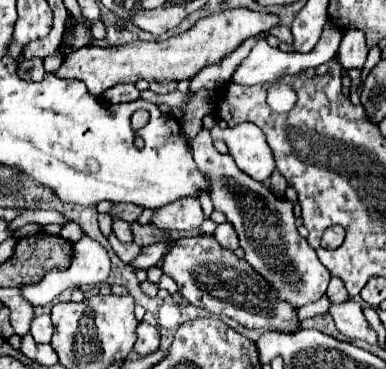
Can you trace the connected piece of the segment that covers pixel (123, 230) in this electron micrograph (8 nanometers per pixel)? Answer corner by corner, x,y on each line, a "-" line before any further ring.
114,220
114,234
116,234
116,238
122,240
122,242
132,242
132,240
134,240
134,238
132,238
132,228
130,228
130,224
124,222
124,220

